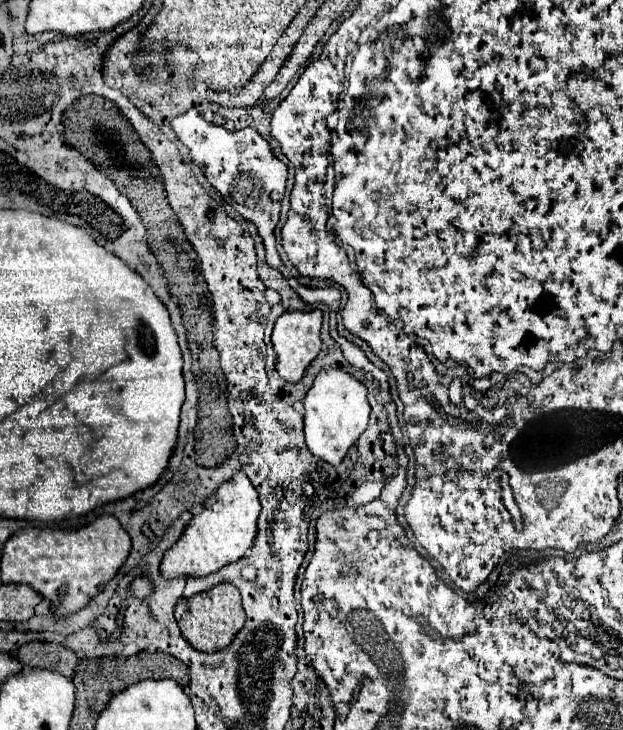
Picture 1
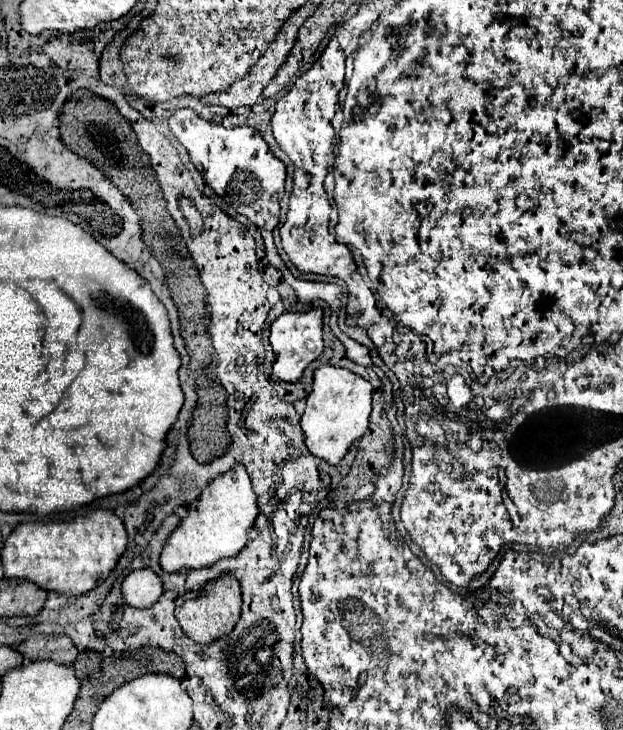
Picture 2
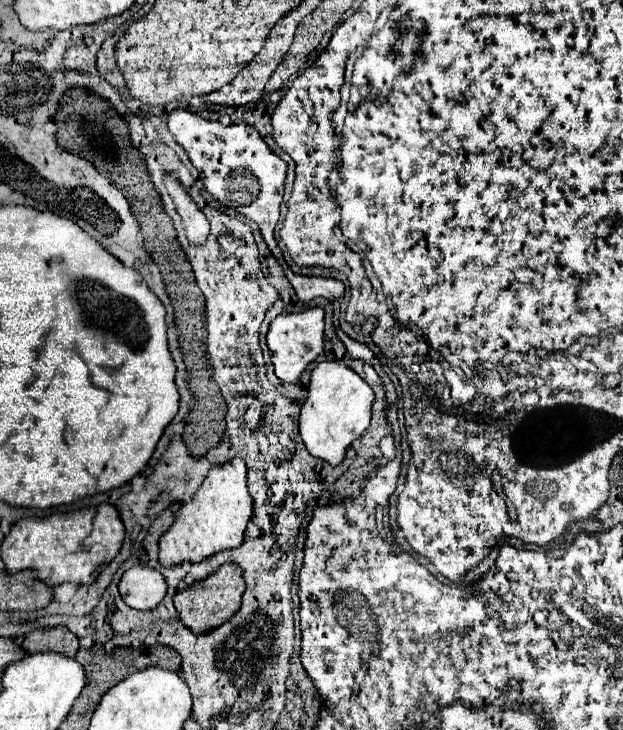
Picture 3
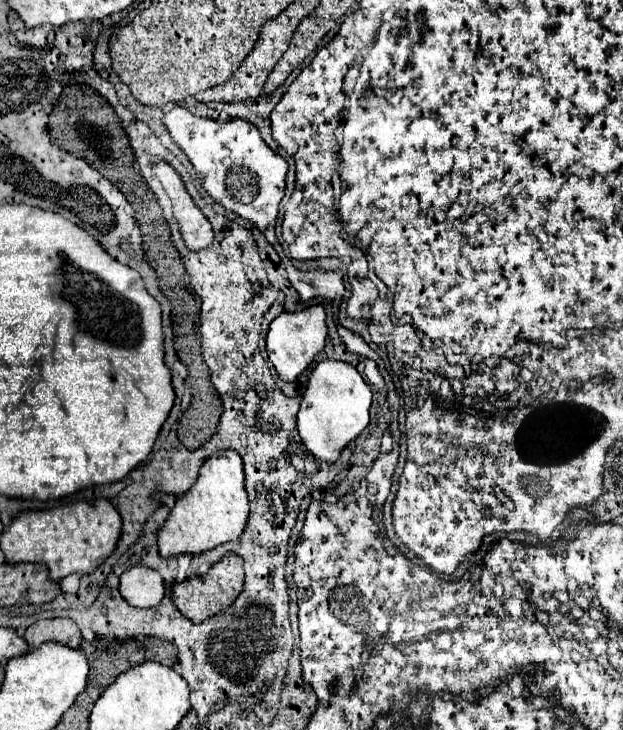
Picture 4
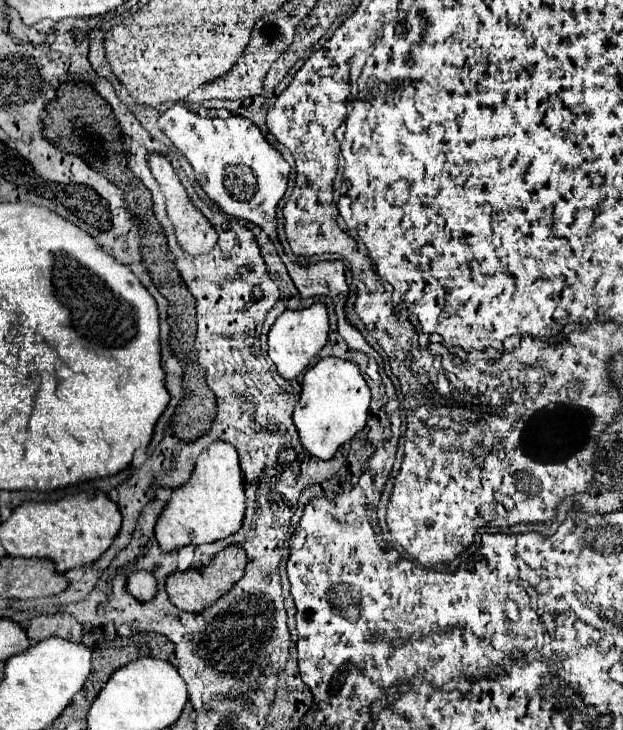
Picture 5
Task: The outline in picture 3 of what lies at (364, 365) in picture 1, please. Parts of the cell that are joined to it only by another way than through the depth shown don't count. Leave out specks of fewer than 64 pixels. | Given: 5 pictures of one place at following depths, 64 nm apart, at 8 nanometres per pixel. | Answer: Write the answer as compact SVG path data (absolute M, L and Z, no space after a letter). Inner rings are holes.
M338 334L338 338L346 344L348 354L350 354L352 358L364 360L364 362L368 362L368 364L372 364L372 366L376 366L376 364L378 364L378 358L374 356L374 352L372 352L366 344L356 342L356 340L352 340L352 338L350 338L350 336L346 336L346 334Z

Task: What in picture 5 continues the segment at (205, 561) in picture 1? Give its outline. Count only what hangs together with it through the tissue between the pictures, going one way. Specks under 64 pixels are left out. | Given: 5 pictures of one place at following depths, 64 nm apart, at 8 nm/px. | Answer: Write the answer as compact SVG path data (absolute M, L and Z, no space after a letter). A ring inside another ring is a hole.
M224 440L212 442L196 460L186 484L172 490L168 504L156 520L154 534L162 552L186 544L206 544L234 534L244 516L244 478L238 464L238 452Z

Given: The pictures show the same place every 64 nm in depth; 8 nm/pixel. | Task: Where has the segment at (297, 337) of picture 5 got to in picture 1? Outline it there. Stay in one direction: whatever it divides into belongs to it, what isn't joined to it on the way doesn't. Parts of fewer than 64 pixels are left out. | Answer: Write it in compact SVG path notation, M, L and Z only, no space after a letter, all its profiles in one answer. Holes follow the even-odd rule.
M284 312L272 330L272 344L276 352L276 372L286 382L298 382L308 368L308 364L320 354L322 340L320 340L320 324L322 324L322 312Z

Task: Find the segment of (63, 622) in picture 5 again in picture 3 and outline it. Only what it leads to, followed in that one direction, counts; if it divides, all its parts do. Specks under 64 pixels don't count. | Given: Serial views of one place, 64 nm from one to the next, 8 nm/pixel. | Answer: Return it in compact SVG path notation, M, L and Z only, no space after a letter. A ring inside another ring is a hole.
M48 626L48 628L36 628L24 636L22 646L28 652L40 652L40 650L60 650L68 656L74 656L80 648L80 638L70 632L66 626Z

